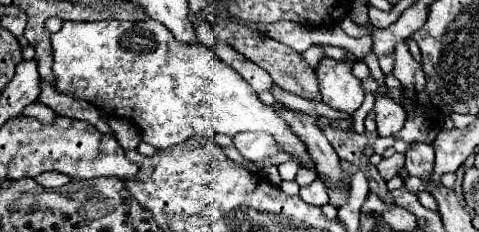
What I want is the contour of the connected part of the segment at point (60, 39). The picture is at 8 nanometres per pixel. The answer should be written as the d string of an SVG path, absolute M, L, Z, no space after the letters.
M99 20L99 22L63 22L63 28L55 34L51 34L51 44L53 44L53 72L57 76L57 90L59 92L65 92L65 94L71 94L75 98L83 98L87 102L91 102L93 106L97 106L99 110L105 110L105 112L111 112L111 114L117 114L121 118L135 118L135 124L143 130L143 140L155 148L169 148L169 146L175 146L175 144L181 144L189 138L211 138L213 134L225 134L225 136L235 136L239 132L255 132L261 129L268 130L268 133L273 136L273 140L277 142L279 148L289 154L293 158L293 162L297 162L299 166L303 168L309 168L317 174L317 180L325 178L317 168L315 168L315 162L311 160L309 152L307 152L307 146L291 132L291 128L287 124L283 124L281 116L277 112L271 112L269 106L265 106L255 92L251 92L251 88L247 88L247 82L233 70L229 68L227 64L223 64L207 46L203 44L183 44L179 42L163 24L155 22L155 20L141 20L141 22L123 22L123 20Z

